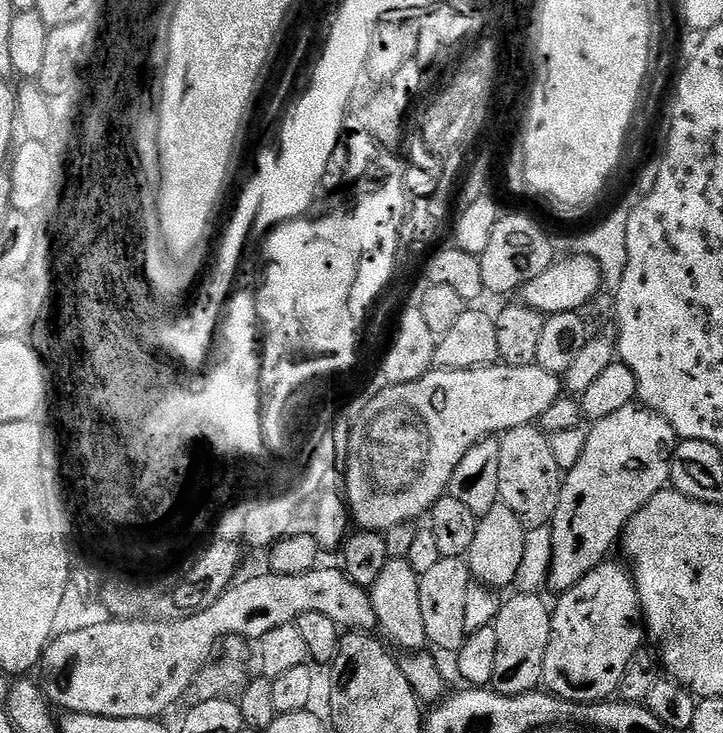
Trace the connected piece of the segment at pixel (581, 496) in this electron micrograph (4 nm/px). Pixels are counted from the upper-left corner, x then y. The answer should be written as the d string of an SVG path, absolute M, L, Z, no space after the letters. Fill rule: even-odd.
M636 402L588 428L586 450L582 450L582 458L563 477L558 510L554 510L550 525L552 561L547 587L553 588L553 593L570 591L590 570L605 563L609 559L608 551L621 543L628 521L654 494L669 487L672 451L677 443L670 422Z

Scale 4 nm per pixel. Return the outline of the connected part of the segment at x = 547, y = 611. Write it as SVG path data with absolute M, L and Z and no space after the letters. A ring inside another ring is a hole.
M517 591L508 601L501 603L494 627L498 634L498 655L494 657L494 678L491 689L498 694L513 696L535 692L544 679L546 646L550 646L552 608L543 600L543 595Z

